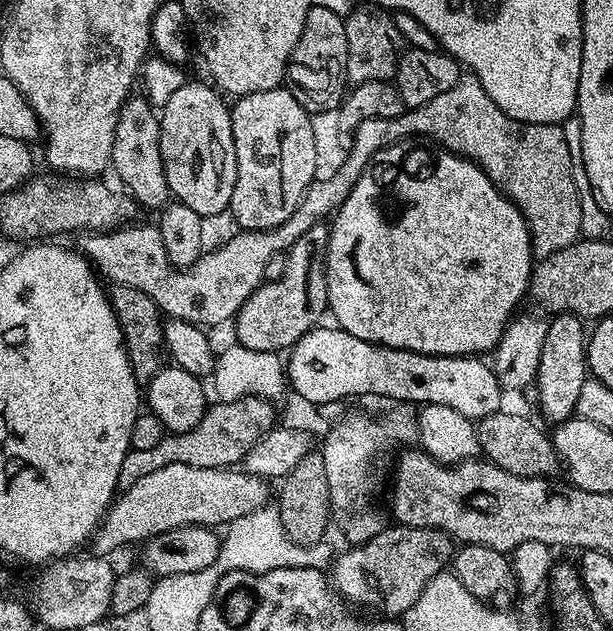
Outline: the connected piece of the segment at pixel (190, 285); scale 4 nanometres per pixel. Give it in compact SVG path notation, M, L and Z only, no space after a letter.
M462 75L455 83L455 87L451 87L451 91L443 91L443 95L435 95L431 103L423 103L417 109L409 109L395 119L367 119L359 123L359 127L352 130L349 154L343 167L340 167L331 179L322 181L314 179L303 195L299 207L291 215L291 219L284 221L277 229L241 231L221 248L203 252L198 261L184 271L173 266L169 261L158 226L153 223L151 225L129 223L119 229L90 232L82 236L85 238L82 239L81 245L79 244L80 252L89 258L94 270L106 282L135 287L143 291L159 306L166 318L186 321L202 327L221 325L224 321L232 322L245 300L265 281L264 271L271 255L275 252L285 253L304 233L311 231L311 227L322 224L337 206L344 203L351 187L355 187L359 175L373 160L373 156L388 145L396 145L402 139L412 138L409 137L412 133L417 136L414 138L428 139L430 142L438 141L442 150L454 153L461 158L468 158L493 180L498 189L517 205L518 212L525 217L525 222L529 225L529 235L533 239L534 258L555 255L555 251L563 251L563 247L571 247L581 237L579 191L575 191L575 175L571 175L571 151L567 147L564 128L561 125L536 125L511 119L503 111L499 111L499 107L495 107L491 95L483 91L483 83L479 83L477 77Z

